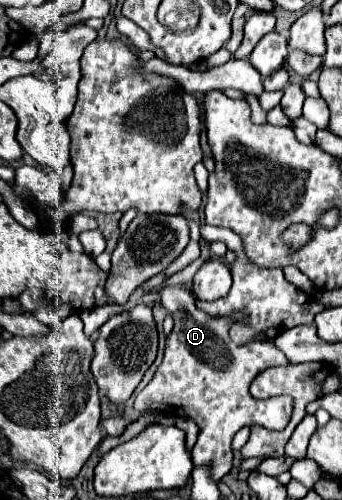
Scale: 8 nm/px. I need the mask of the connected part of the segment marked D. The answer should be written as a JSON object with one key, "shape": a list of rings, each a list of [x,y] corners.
{"shape":[[[171,285],[159,291],[163,307],[173,315],[175,327],[167,337],[165,357],[157,369],[153,381],[139,393],[134,405],[147,405],[147,411],[159,409],[159,413],[173,413],[175,417],[191,417],[199,425],[199,437],[193,447],[195,465],[211,465],[213,479],[219,481],[233,467],[233,435],[245,425],[263,425],[267,429],[285,429],[289,423],[293,401],[280,395],[257,401],[249,395],[249,383],[267,367],[289,365],[289,359],[275,347],[273,339],[249,341],[237,345],[229,339],[229,331],[241,315],[229,315],[229,319],[217,319],[203,313],[185,285]]]}

